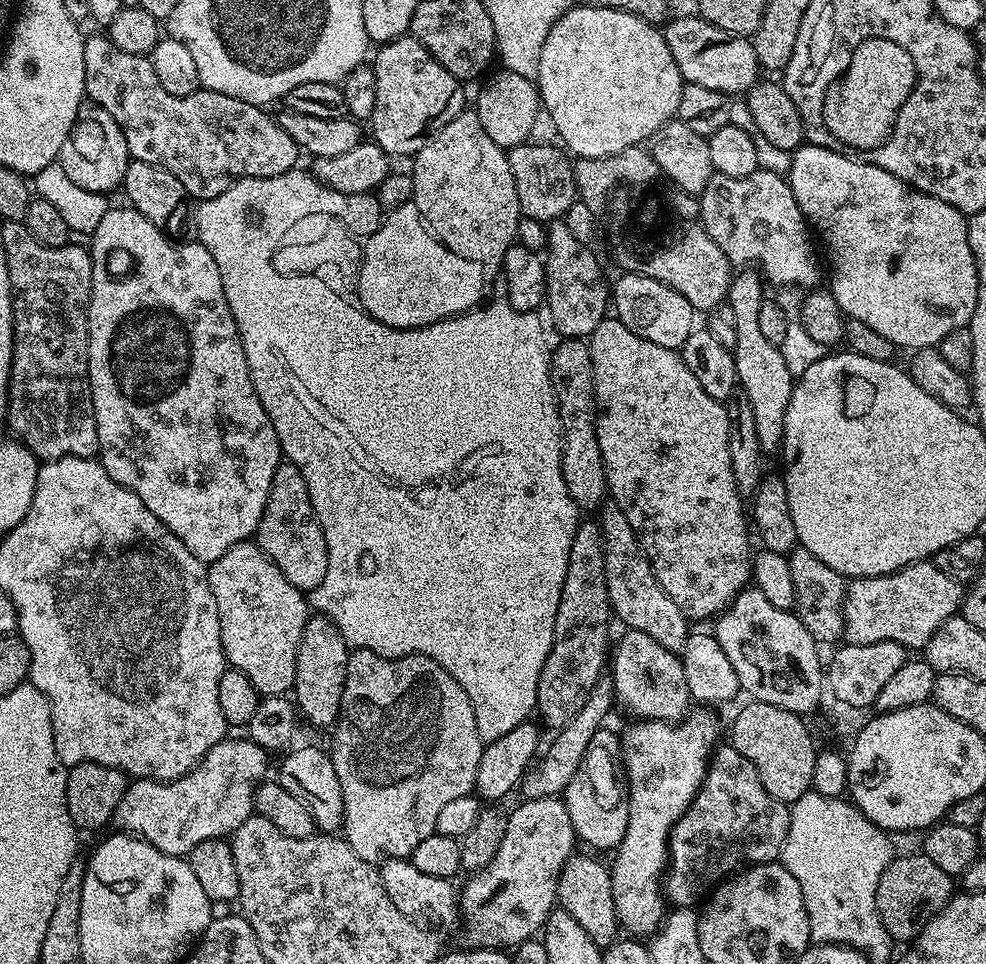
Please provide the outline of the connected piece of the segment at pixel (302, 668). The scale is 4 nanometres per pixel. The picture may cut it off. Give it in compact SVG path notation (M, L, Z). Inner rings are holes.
M319 614L309 615L302 642L298 646L294 703L299 715L303 719L305 716L316 728L331 729L340 718L349 651L348 643L342 638L338 626L334 626L332 620Z

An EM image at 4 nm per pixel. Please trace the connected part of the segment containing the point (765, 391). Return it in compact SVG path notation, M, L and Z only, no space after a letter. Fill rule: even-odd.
M757 271L743 272L746 273L733 277L726 301L731 306L737 322L737 341L733 348L736 377L754 412L755 432L759 444L766 452L772 452L772 449L777 449L783 443L785 412L793 392L794 377L783 361L779 345L768 342L762 331L759 315L766 299L763 279Z

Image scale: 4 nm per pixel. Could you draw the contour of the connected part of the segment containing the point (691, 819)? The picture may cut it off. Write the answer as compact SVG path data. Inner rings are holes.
M730 746L717 747L709 759L704 785L668 836L667 903L692 908L737 870L779 861L791 817L789 805L768 793L749 760Z

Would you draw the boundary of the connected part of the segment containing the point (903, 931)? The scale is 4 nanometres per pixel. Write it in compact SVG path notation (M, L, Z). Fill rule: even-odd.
M897 855L886 866L882 878L878 878L876 891L876 912L882 918L882 926L893 941L911 942L924 929L924 925L947 906L954 895L953 877L936 865L928 856Z

